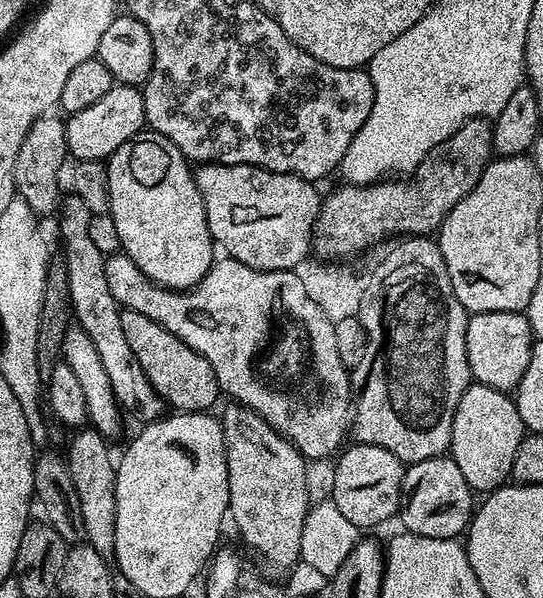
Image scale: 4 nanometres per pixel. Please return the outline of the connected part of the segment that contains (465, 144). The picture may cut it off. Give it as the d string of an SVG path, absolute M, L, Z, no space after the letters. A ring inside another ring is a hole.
M469 119L452 137L436 145L405 181L341 185L323 198L322 210L318 212L313 241L317 254L330 261L346 261L351 258L349 255L362 255L378 243L386 243L389 235L426 237L437 232L446 214L472 193L493 155L491 120Z

